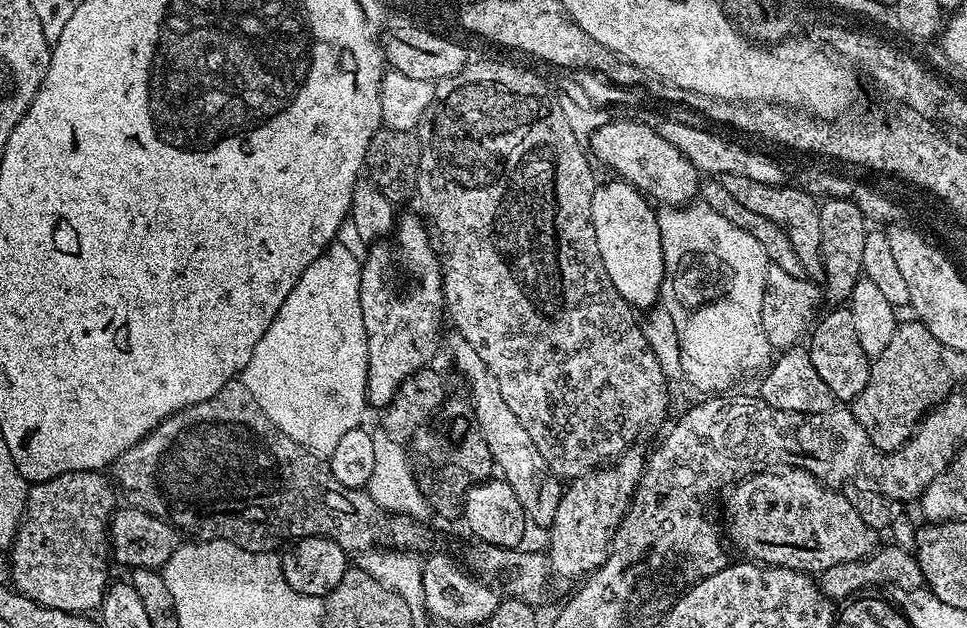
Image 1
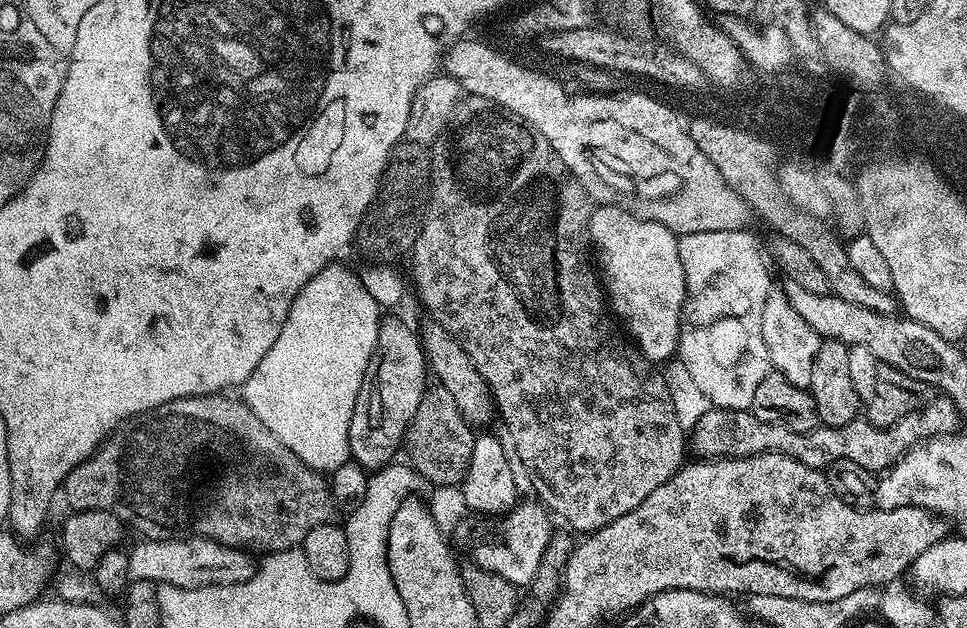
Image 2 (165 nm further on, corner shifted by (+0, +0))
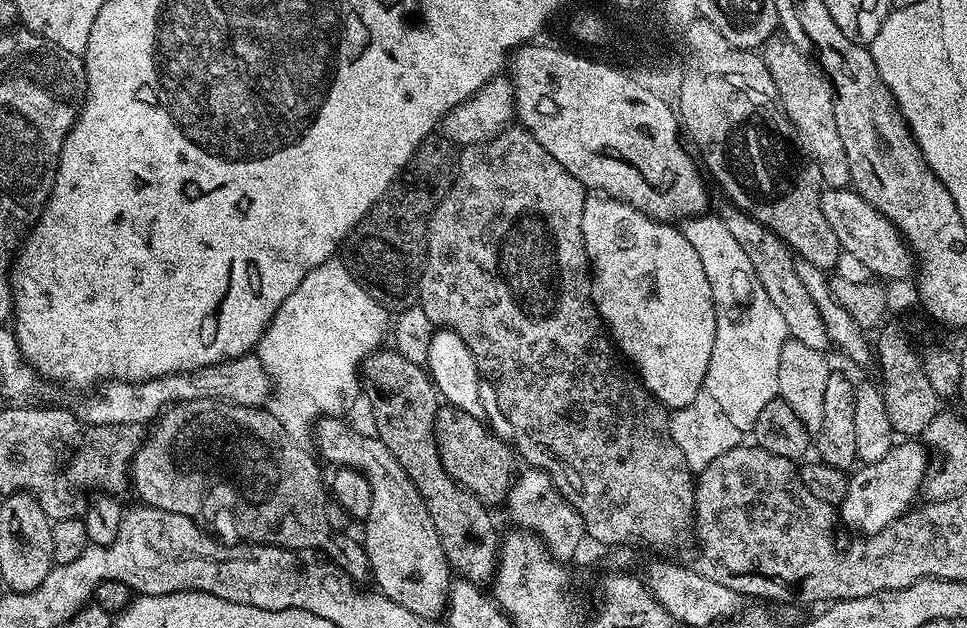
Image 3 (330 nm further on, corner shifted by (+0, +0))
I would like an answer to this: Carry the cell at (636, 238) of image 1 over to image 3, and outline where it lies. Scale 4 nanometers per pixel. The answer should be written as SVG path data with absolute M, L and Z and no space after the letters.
M603 194L585 195L582 234L590 265L592 298L615 347L629 356L640 383L666 408L675 410L697 401L714 350L716 307L706 270L694 246L686 242L675 223L653 220L634 206Z

